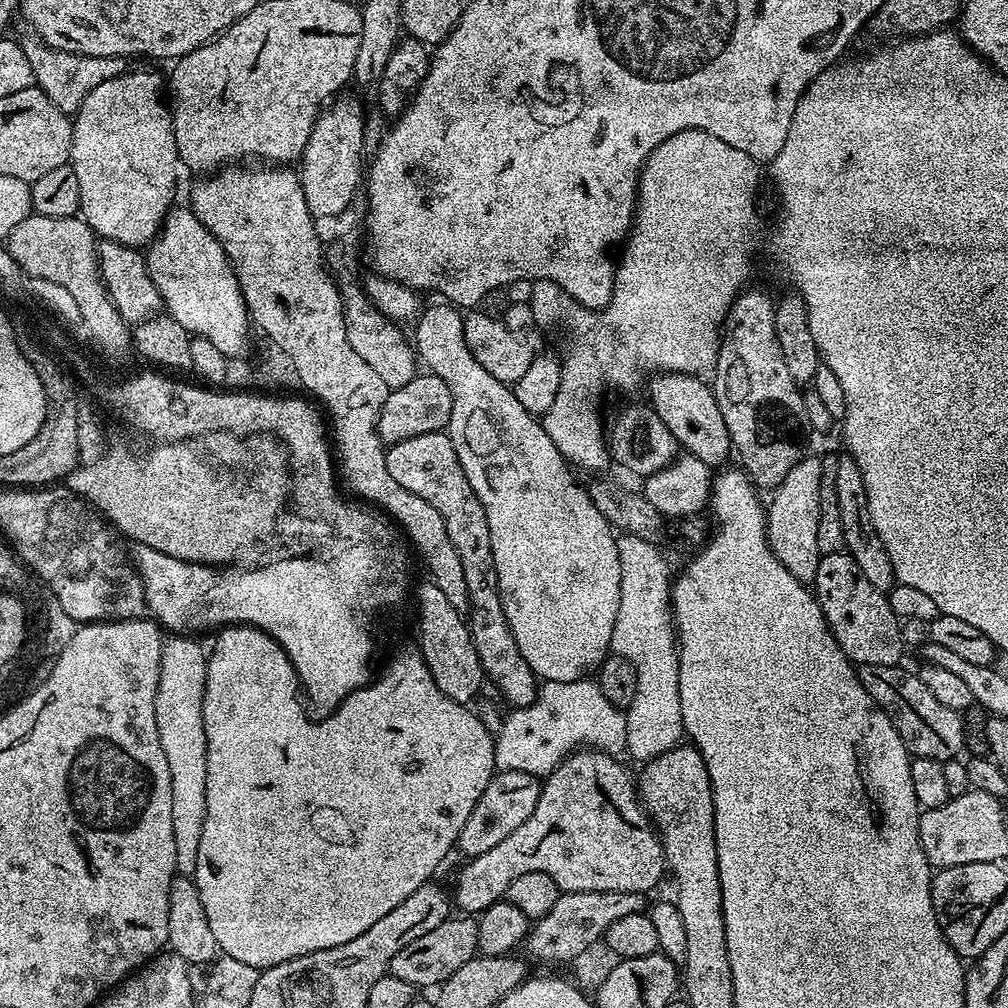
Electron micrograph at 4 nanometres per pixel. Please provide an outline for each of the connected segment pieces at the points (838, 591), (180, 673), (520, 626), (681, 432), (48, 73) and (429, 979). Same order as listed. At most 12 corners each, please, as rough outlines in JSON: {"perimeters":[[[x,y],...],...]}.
{"perimeters":[[[847,551],[814,595],[853,664],[901,663],[902,620]],[[165,639],[154,704],[170,765],[176,870],[206,822],[209,653]],[[419,313],[414,352],[541,681],[609,655],[618,536],[547,427]],[[699,375],[651,377],[650,406],[687,455],[710,469],[733,455]],[[39,38],[23,45],[35,87],[69,114],[126,68],[119,56],[79,56]],[[471,915],[449,918],[394,954],[413,989],[444,984],[478,954]]]}

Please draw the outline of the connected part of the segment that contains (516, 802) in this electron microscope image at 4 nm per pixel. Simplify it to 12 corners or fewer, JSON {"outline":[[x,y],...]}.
{"outline":[[497,771],[459,851],[486,854],[534,814],[541,777]]}

